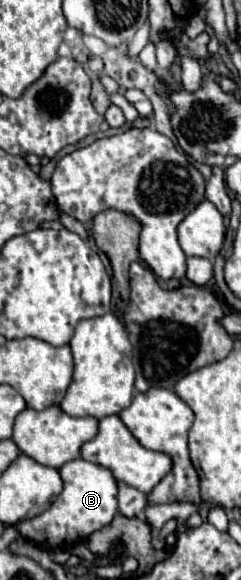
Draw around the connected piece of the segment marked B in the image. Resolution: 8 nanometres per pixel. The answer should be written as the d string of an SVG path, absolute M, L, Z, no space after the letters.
M74 459L60 467L60 475L64 481L64 491L54 499L52 507L46 509L42 515L16 525L22 537L38 545L48 545L48 549L58 549L62 545L72 547L88 539L94 531L108 525L118 511L118 487L110 469L90 463L86 459Z

